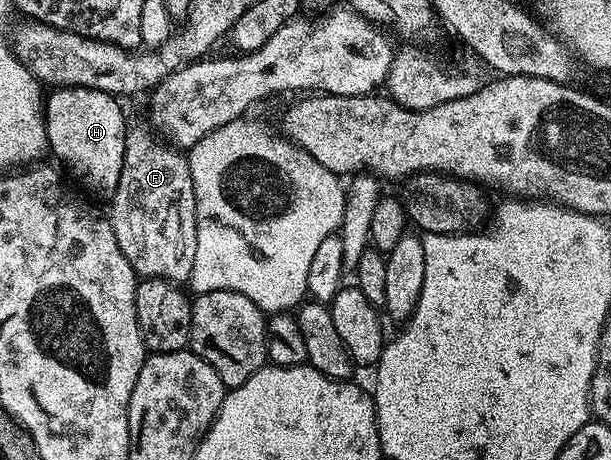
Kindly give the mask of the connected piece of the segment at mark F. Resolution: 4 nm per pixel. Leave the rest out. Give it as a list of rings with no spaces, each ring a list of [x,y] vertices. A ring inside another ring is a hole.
[[[145,123],[128,125],[125,136],[125,160],[121,168],[121,180],[117,192],[109,199],[109,217],[113,236],[125,252],[125,260],[143,278],[167,278],[171,282],[186,283],[193,272],[193,260],[197,257],[197,224],[195,223],[195,193],[193,176],[189,172],[187,154],[170,141],[158,138]]]

